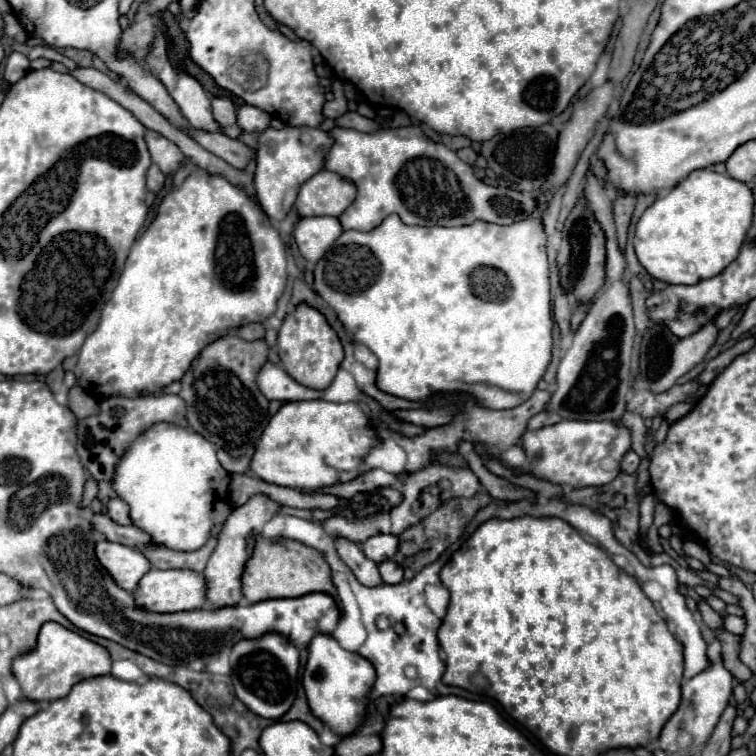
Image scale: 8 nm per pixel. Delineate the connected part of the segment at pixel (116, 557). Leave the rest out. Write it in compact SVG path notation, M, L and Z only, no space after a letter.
M99 541L99 543L95 543L95 555L97 555L99 563L103 563L103 569L125 591L133 591L137 587L139 579L151 567L141 551L121 545L121 543Z

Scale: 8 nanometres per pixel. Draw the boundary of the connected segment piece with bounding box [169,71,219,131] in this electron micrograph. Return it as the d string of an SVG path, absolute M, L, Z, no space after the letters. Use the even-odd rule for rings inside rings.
M175 71L175 89L169 91L173 101L179 105L181 115L189 121L191 127L205 131L219 131L219 125L213 121L209 95L203 91L197 79L187 75L185 71Z

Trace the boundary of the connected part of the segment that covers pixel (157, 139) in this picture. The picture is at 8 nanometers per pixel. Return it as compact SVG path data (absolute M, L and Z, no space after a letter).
M147 131L145 141L147 141L153 163L157 163L165 175L175 173L175 169L183 159L183 153L179 151L179 147L155 131Z

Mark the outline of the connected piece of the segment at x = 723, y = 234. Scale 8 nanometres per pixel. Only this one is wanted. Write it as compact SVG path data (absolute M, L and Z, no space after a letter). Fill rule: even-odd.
M697 169L675 189L659 195L635 229L635 253L647 273L671 285L695 285L719 275L737 255L753 219L751 189L711 169Z

